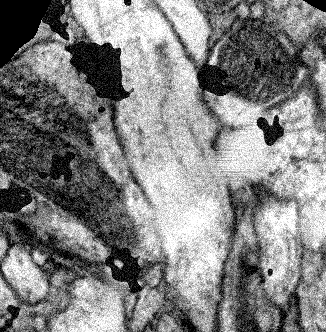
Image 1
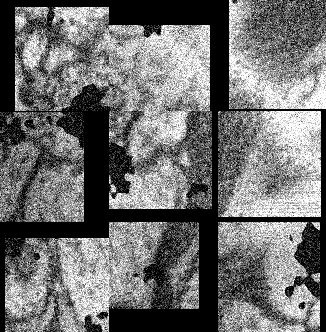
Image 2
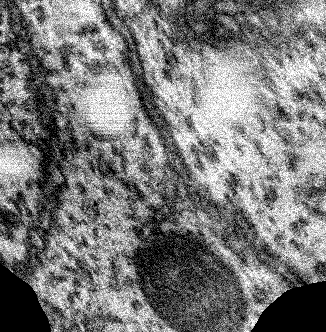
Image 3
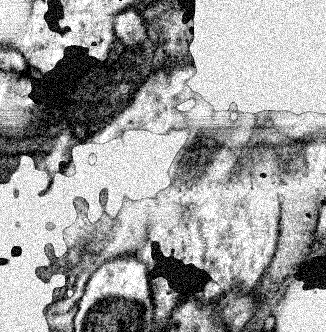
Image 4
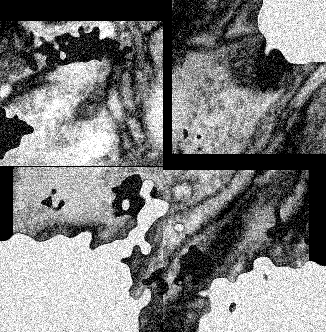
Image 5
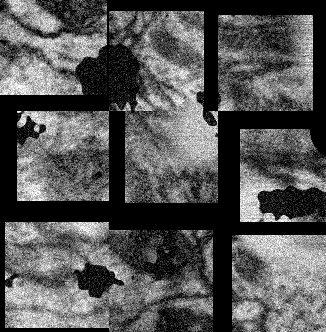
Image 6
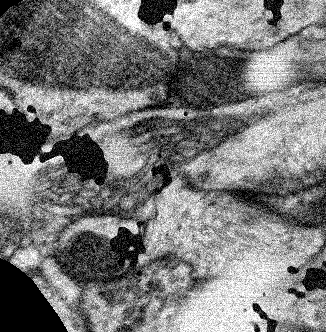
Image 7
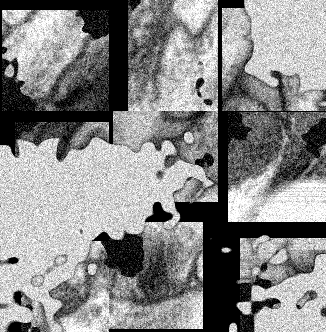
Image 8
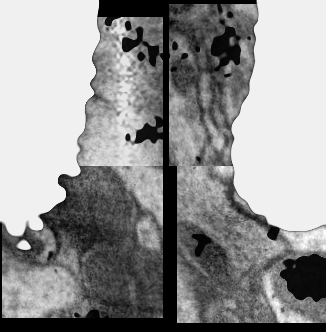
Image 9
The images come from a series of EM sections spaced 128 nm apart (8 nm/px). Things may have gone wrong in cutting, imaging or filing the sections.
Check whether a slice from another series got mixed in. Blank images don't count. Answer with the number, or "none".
3

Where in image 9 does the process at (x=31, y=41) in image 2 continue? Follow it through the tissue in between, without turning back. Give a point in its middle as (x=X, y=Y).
(x=217, y=140)

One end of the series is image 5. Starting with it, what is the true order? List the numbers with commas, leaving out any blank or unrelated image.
5, 6, 1, 4, 7, 8, 9, 2

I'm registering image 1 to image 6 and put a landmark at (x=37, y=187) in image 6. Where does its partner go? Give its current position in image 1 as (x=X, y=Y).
(x=60, y=203)

